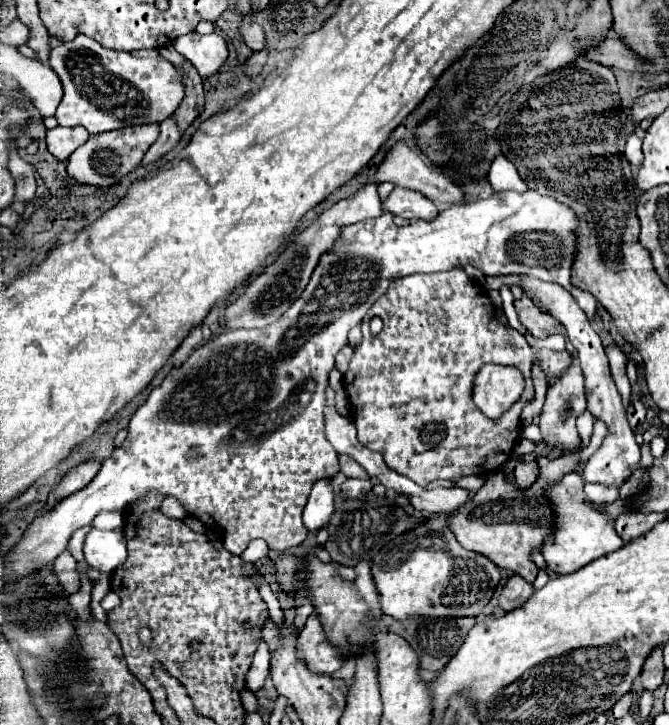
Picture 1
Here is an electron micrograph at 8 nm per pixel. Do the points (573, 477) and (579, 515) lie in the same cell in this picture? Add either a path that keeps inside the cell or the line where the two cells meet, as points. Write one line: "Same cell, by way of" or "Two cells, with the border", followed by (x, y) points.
Same cell, by way of (578, 509)

